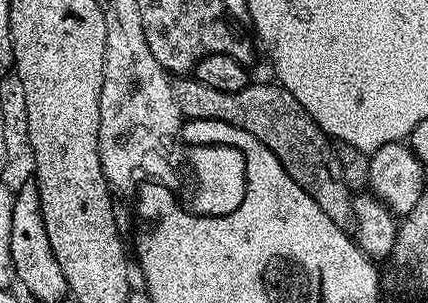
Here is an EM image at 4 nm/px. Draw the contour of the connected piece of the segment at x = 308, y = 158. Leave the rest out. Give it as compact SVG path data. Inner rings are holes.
M177 76L172 79L175 104L179 104L179 112L186 119L219 120L223 124L231 124L235 128L243 128L243 132L251 132L255 140L259 140L283 164L283 168L335 220L335 224L346 228L354 225L353 199L354 191L345 183L341 165L337 159L337 151L328 134L324 134L307 116L303 104L291 96L280 84L250 81L249 85L239 88L239 92L218 92L215 88L207 88L207 84L198 82L192 76Z

